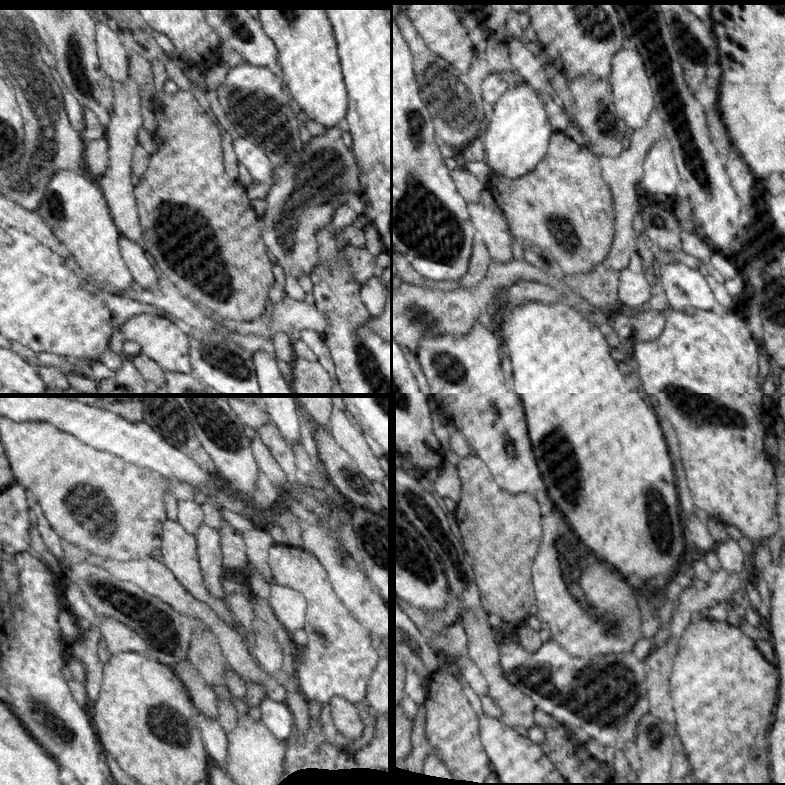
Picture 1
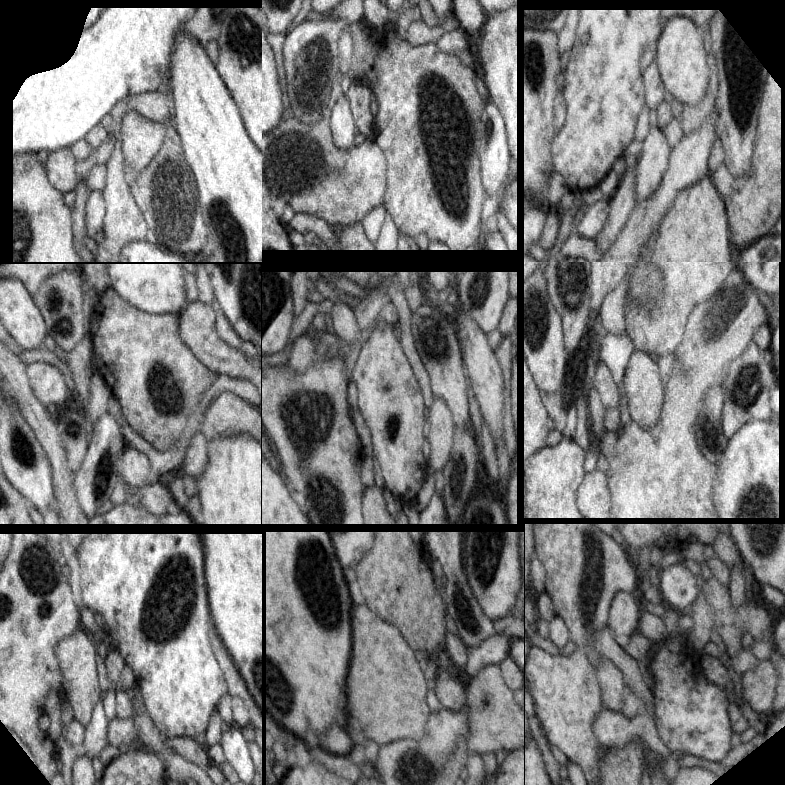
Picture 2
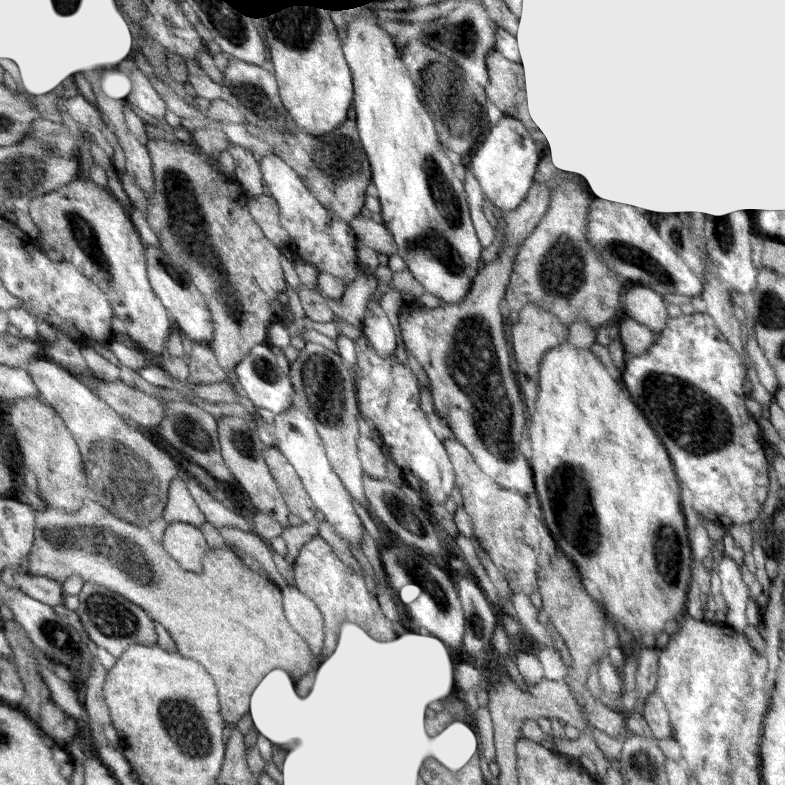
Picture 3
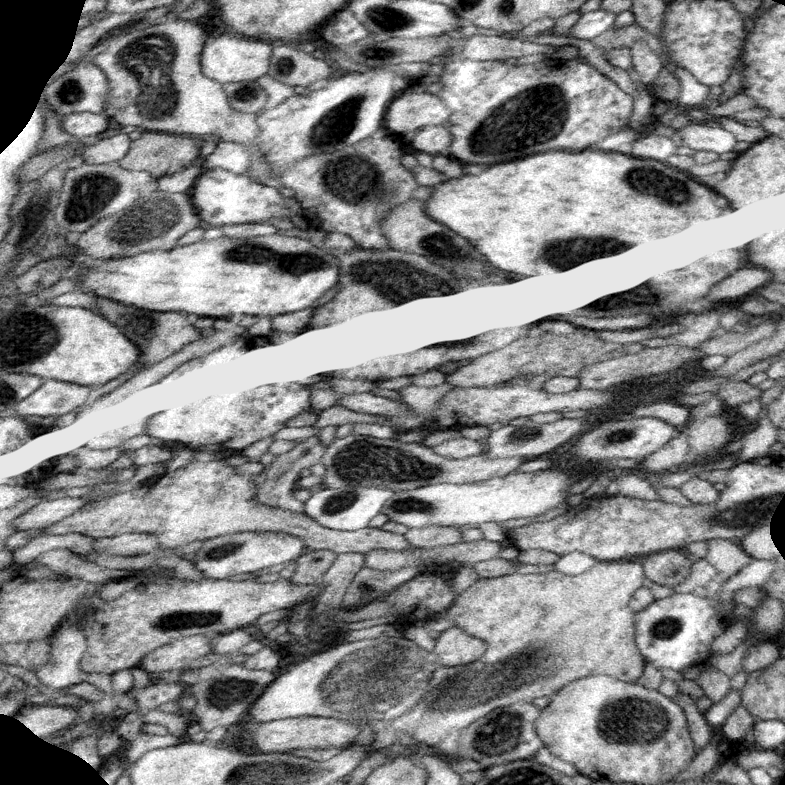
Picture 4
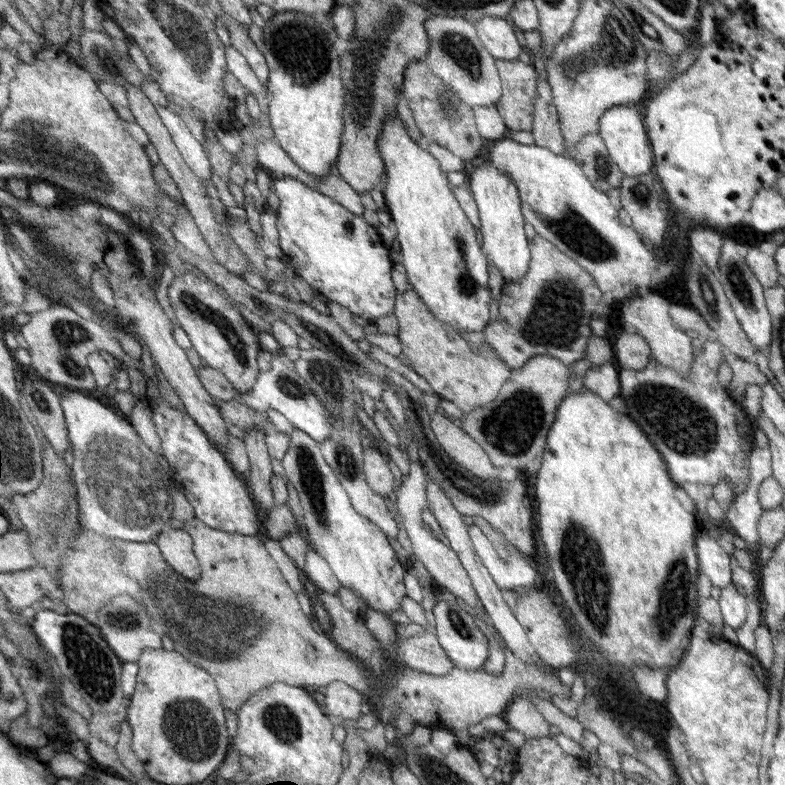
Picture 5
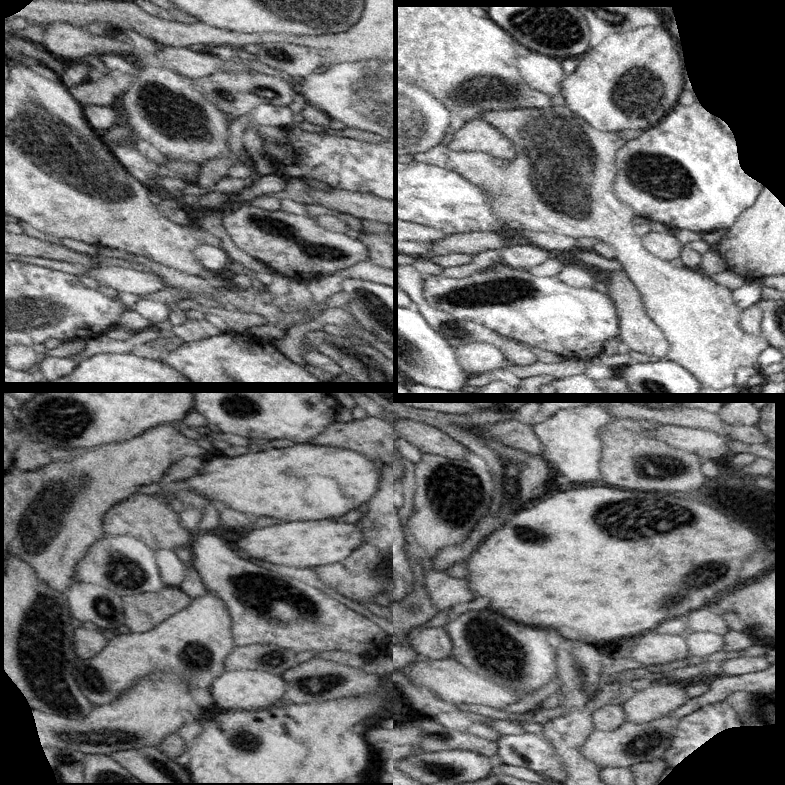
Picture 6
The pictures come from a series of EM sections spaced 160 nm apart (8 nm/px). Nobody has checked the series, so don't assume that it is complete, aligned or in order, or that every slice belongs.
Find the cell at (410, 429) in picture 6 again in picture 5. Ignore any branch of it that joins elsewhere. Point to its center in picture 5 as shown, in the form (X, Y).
(457, 443)

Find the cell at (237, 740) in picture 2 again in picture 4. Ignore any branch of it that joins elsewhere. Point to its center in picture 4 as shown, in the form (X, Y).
(700, 137)

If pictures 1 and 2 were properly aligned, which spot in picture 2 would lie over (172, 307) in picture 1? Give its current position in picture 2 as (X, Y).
(497, 172)

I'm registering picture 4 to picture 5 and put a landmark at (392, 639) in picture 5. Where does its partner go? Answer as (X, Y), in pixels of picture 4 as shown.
(625, 496)

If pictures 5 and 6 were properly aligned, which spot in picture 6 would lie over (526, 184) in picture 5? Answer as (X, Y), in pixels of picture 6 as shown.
(246, 588)

